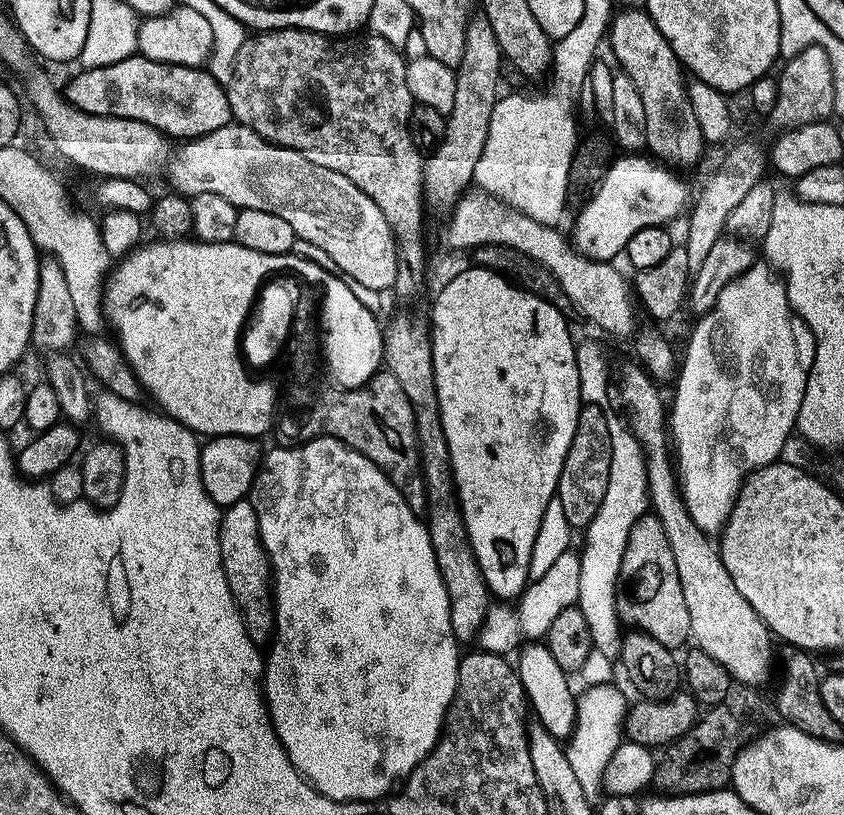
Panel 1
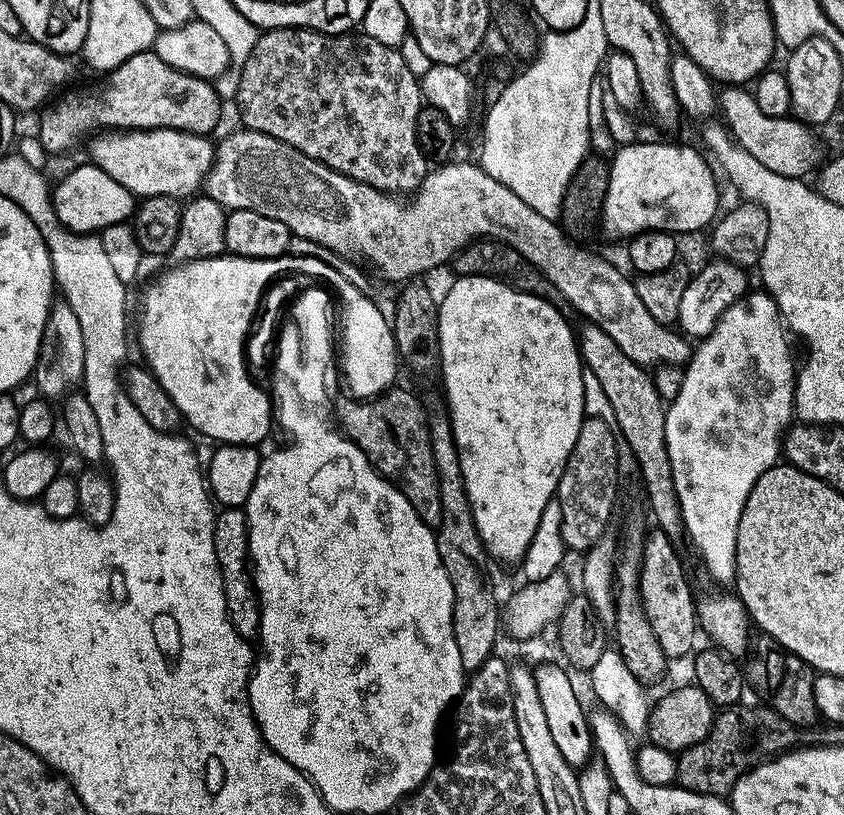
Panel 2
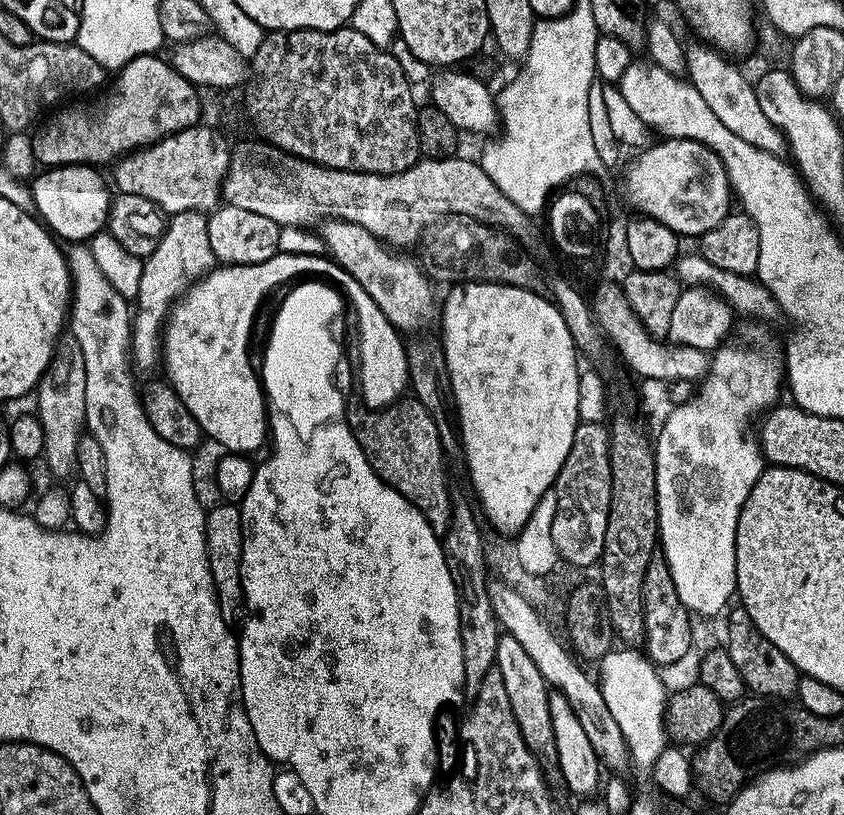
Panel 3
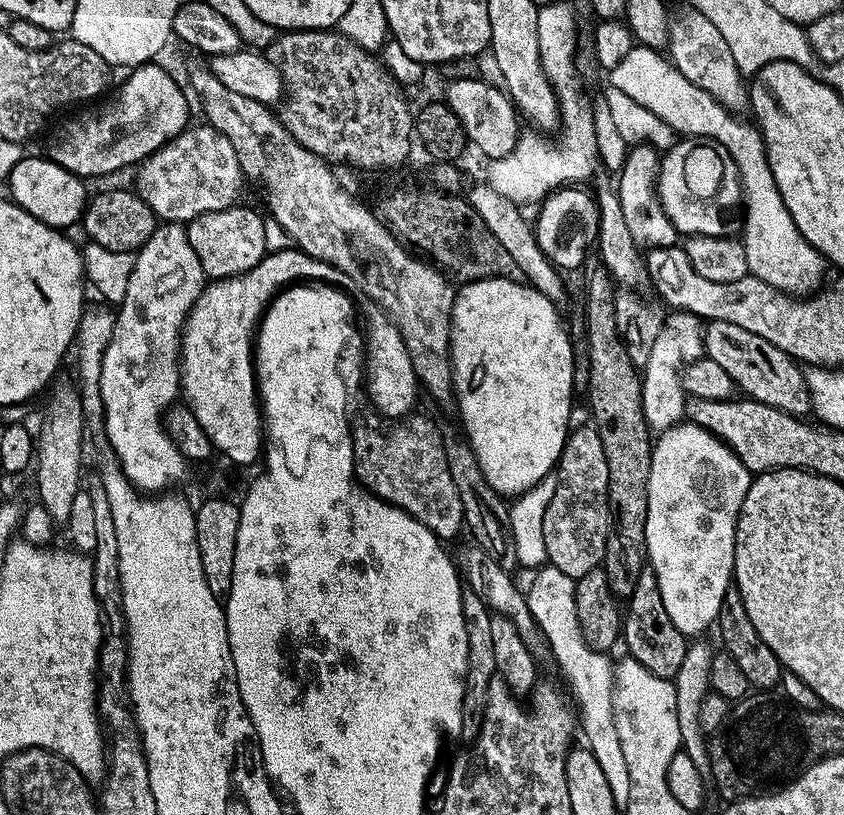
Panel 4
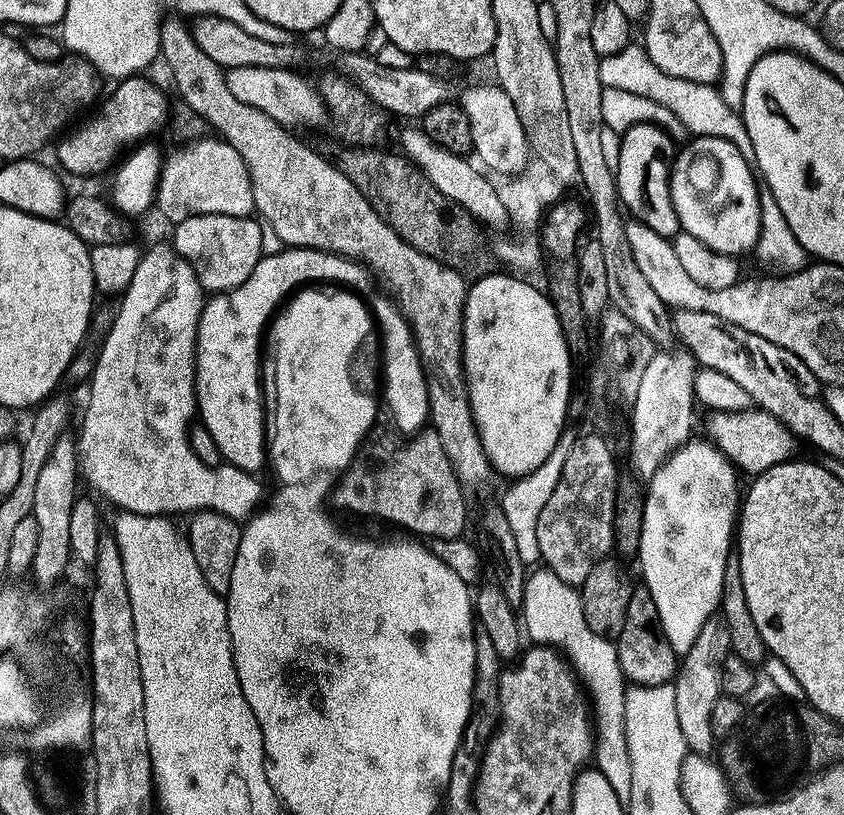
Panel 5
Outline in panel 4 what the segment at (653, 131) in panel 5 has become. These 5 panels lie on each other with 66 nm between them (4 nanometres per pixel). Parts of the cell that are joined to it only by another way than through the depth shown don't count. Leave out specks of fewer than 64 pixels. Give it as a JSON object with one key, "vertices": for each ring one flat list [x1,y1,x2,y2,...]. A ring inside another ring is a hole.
{"vertices":[[636,146,627,153,624,167,618,172,618,189,623,217,635,245,644,250,653,248,674,248,678,244,678,233,674,222,666,214,656,193,656,177,660,175,661,157,656,148]]}

